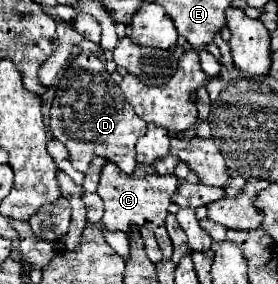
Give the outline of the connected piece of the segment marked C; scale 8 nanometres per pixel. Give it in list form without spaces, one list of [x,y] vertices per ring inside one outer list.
[[[106,163],[102,169],[100,185],[98,185],[98,195],[104,201],[104,217],[102,223],[108,231],[124,231],[134,227],[146,227],[156,235],[156,241],[162,251],[162,259],[168,261],[172,257],[172,243],[164,227],[164,219],[168,215],[168,207],[172,203],[172,193],[178,187],[178,177],[176,175],[158,175],[154,167],[142,167],[138,165],[134,175],[122,173],[114,163]]]

